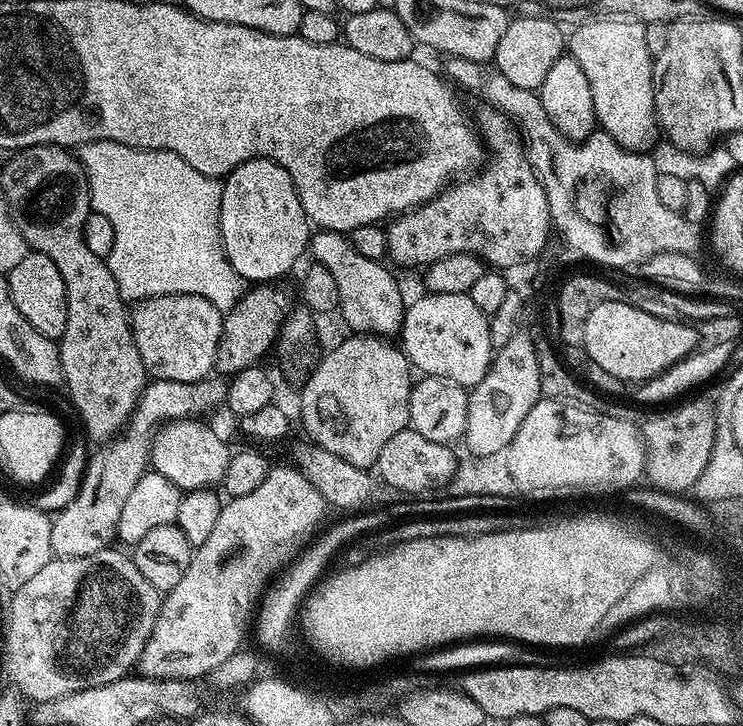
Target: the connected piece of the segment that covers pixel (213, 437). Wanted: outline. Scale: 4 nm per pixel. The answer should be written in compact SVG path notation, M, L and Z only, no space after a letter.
M196 418L175 420L166 424L155 437L150 468L151 471L162 474L162 478L170 478L170 482L174 482L174 486L185 493L196 489L211 489L225 479L230 455L228 447L229 441L218 438L211 423Z

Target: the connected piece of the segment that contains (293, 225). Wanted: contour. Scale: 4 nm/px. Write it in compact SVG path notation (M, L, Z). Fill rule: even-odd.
M247 160L242 162L233 172L223 177L222 183L222 206L220 207L220 237L222 238L222 246L226 258L230 262L230 266L234 266L234 270L246 282L276 282L279 276L284 276L296 263L300 260L300 255L305 255L306 249L310 244L310 221L308 215L302 210L302 202L298 198L298 190L294 186L294 182L290 178L290 174L286 174L286 170L282 166L278 166L278 162L273 160Z

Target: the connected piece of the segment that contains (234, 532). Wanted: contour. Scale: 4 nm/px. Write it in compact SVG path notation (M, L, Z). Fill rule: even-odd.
M291 463L280 464L269 467L268 472L254 490L250 494L243 494L242 497L231 497L223 505L221 512L218 514L218 522L214 525L214 530L210 533L210 538L206 539L200 547L197 547L192 554L192 560L189 566L186 567L186 572L182 575L182 580L178 582L173 589L170 589L163 597L160 613L156 619L154 630L142 654L140 655L140 663L138 672L141 676L148 677L149 680L186 680L189 682L199 681L199 676L211 677L215 673L218 666L222 666L222 662L226 662L226 658L230 658L236 652L241 651L244 640L244 635L249 635L250 625L254 620L254 613L257 611L258 605L261 602L265 589L272 584L274 577L281 570L287 569L294 559L303 551L310 541L321 531L322 523L320 524L320 516L316 512L304 512L304 504L300 499L303 498L303 488L306 488L306 481L299 471Z

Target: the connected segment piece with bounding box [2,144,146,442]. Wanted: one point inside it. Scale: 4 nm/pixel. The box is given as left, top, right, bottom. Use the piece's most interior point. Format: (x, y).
(47, 188)

